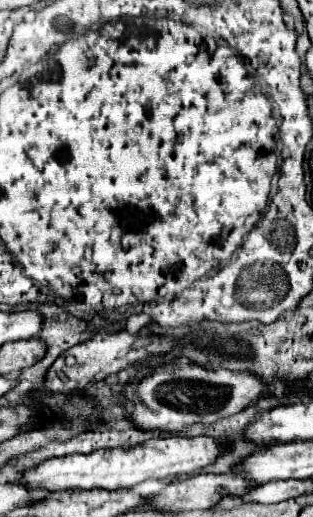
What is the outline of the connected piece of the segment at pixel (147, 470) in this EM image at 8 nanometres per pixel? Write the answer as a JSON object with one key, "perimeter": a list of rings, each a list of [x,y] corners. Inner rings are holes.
{"perimeter":[[[166,437],[148,439],[132,449],[98,449],[88,455],[66,455],[50,461],[42,461],[38,467],[30,467],[22,475],[22,485],[30,485],[34,491],[68,491],[68,489],[122,489],[142,483],[146,479],[178,477],[192,473],[198,467],[212,463],[222,445],[212,437]]]}

